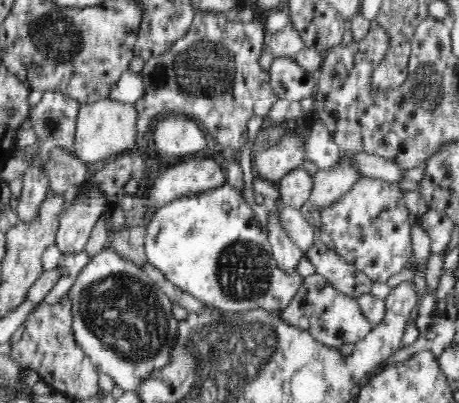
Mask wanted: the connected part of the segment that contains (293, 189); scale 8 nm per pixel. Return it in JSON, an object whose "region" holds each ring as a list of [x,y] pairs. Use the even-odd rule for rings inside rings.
{"region":[[[302,166],[296,167],[280,177],[275,184],[279,189],[280,201],[300,210],[312,191],[312,176]]]}

